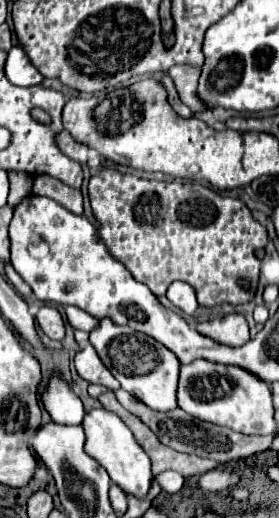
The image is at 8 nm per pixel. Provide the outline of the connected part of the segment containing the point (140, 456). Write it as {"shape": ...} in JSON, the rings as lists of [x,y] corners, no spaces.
{"shape":[[[93,409],[85,415],[83,419],[85,425],[85,451],[101,463],[101,467],[109,473],[111,481],[119,485],[127,495],[133,495],[137,499],[143,499],[149,495],[151,483],[153,483],[153,473],[151,473],[151,461],[147,453],[141,449],[141,445],[135,441],[131,431],[125,427],[125,423],[111,411],[107,409]]]}

